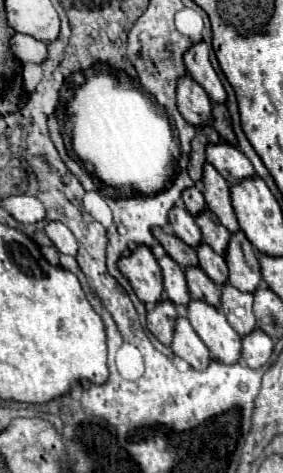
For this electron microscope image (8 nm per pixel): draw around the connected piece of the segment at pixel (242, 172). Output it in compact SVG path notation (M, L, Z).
M229 144L209 146L207 148L207 162L213 164L213 168L229 182L229 186L235 186L247 178L255 178L253 164L235 146L229 146Z

